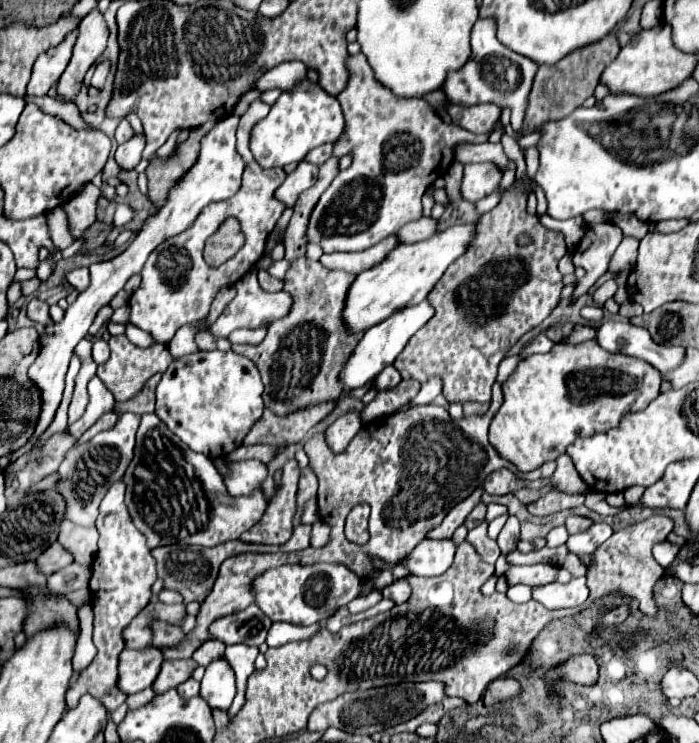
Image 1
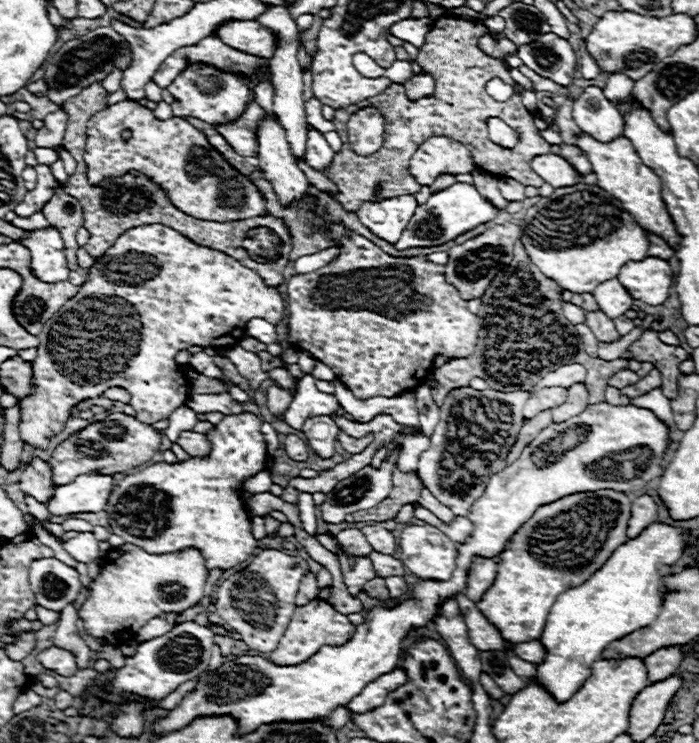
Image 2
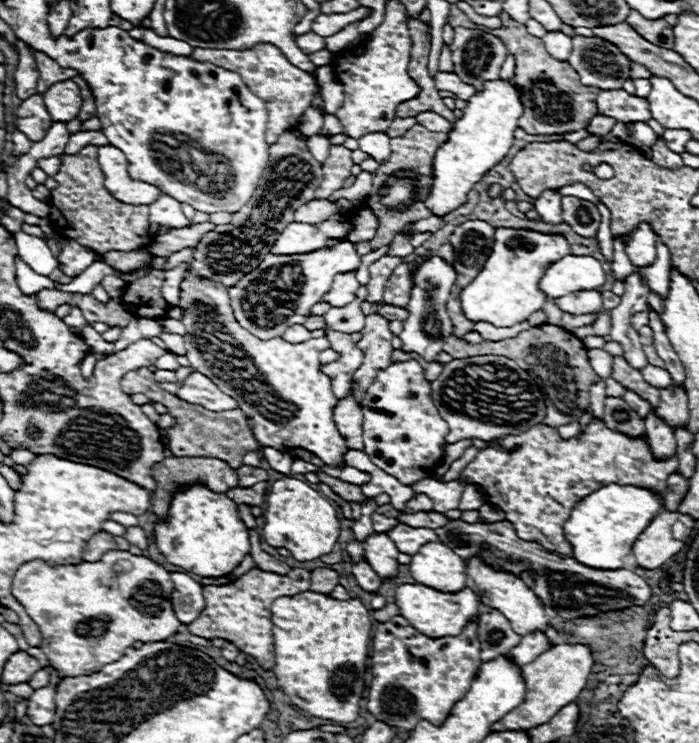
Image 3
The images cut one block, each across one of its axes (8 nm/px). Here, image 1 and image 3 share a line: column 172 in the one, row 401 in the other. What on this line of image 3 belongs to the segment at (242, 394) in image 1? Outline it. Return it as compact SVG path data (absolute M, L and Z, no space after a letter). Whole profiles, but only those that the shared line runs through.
M416 360L392 362L388 368L376 374L372 386L368 386L362 406L362 440L364 454L386 474L398 482L410 486L424 478L430 478L440 464L446 448L448 424L438 414L432 402L432 382L424 378L424 370Z

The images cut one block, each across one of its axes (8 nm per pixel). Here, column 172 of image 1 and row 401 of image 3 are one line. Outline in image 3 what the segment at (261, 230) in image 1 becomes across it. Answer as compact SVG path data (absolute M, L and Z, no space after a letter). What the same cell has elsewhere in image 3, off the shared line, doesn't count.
M186 272L184 280L180 282L180 290L182 292L178 308L182 308L184 314L180 322L186 326L184 336L186 358L190 360L190 366L196 372L202 372L208 378L212 378L212 382L216 382L220 390L224 390L238 402L238 408L248 418L248 426L254 438L262 446L270 446L276 450L306 448L314 452L324 464L342 466L342 454L348 450L348 446L334 426L332 408L336 404L336 396L330 390L328 376L320 372L320 360L318 360L320 352L330 348L330 342L326 338L310 338L300 344L290 344L284 338L258 340L236 322L228 290L226 286L220 286L220 282L210 282L208 278L200 278L192 272Z

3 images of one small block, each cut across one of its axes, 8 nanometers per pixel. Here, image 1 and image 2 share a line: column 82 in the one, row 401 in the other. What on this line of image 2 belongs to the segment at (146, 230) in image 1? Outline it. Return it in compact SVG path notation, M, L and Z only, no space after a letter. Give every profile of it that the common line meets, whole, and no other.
M304 374L300 380L300 388L294 394L290 406L284 412L284 422L290 424L294 430L302 430L304 422L314 416L330 416L338 412L340 404L334 394L318 392L312 374Z

